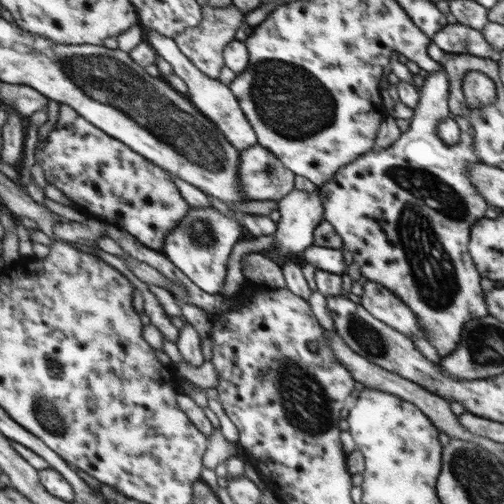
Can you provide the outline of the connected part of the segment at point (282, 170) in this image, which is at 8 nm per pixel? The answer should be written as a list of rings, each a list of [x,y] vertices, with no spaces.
[[[259,143],[240,152],[240,181],[248,201],[281,201],[295,189],[295,174]]]

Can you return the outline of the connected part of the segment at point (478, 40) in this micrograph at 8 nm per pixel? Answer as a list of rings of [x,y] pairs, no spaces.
[[[447,24],[432,37],[432,42],[446,54],[469,54],[494,59],[494,50],[486,42],[482,31],[464,24]]]

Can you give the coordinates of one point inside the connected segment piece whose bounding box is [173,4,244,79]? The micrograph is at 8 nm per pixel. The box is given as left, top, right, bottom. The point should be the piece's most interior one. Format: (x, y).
(204, 44)

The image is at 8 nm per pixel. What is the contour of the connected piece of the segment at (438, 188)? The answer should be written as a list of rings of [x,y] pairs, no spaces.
[[[442,68],[440,71],[428,73],[425,77],[424,85],[420,89],[418,105],[413,109],[414,116],[410,119],[410,129],[402,133],[400,138],[398,138],[388,150],[378,150],[376,152],[372,150],[371,153],[364,153],[358,160],[352,161],[351,164],[340,169],[336,177],[328,181],[326,185],[320,185],[318,187],[319,194],[322,194],[326,208],[326,220],[335,227],[335,231],[343,240],[344,248],[352,254],[353,261],[360,266],[362,280],[382,283],[388,287],[388,290],[394,291],[400,299],[411,307],[417,315],[422,329],[426,331],[427,340],[436,349],[440,360],[456,352],[456,347],[459,346],[462,332],[463,329],[466,328],[467,322],[489,315],[487,307],[488,290],[484,290],[484,277],[476,270],[472,257],[468,252],[468,243],[470,242],[470,236],[472,236],[472,226],[476,226],[481,220],[488,218],[488,210],[492,210],[492,206],[488,206],[487,200],[479,193],[479,190],[475,187],[470,178],[469,169],[471,165],[478,164],[481,160],[474,149],[474,130],[472,130],[472,125],[468,122],[466,116],[455,116],[455,121],[460,128],[460,142],[458,142],[458,144],[448,146],[448,144],[444,144],[444,142],[440,140],[440,136],[436,134],[436,126],[450,114],[450,112],[448,112],[449,97],[450,80],[448,79],[446,70]]]

